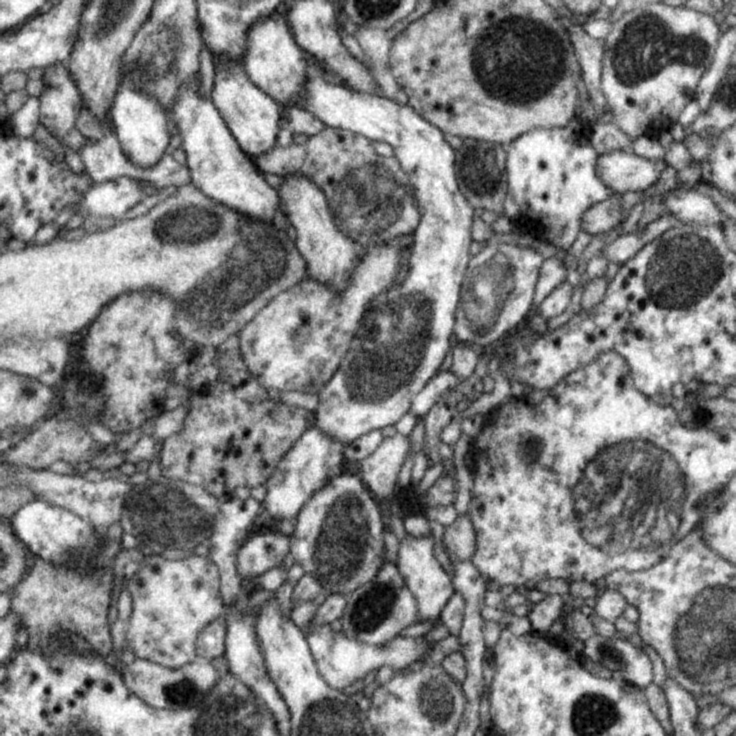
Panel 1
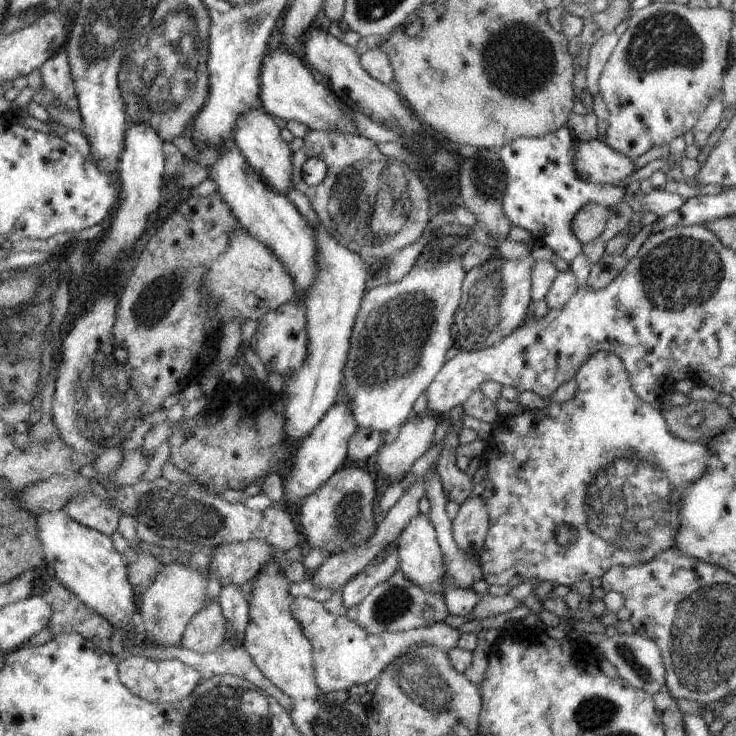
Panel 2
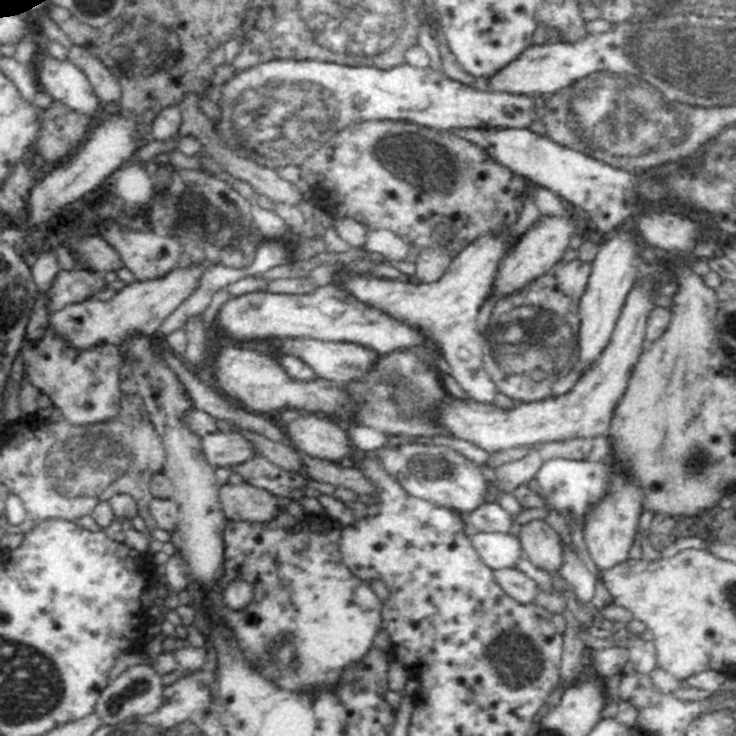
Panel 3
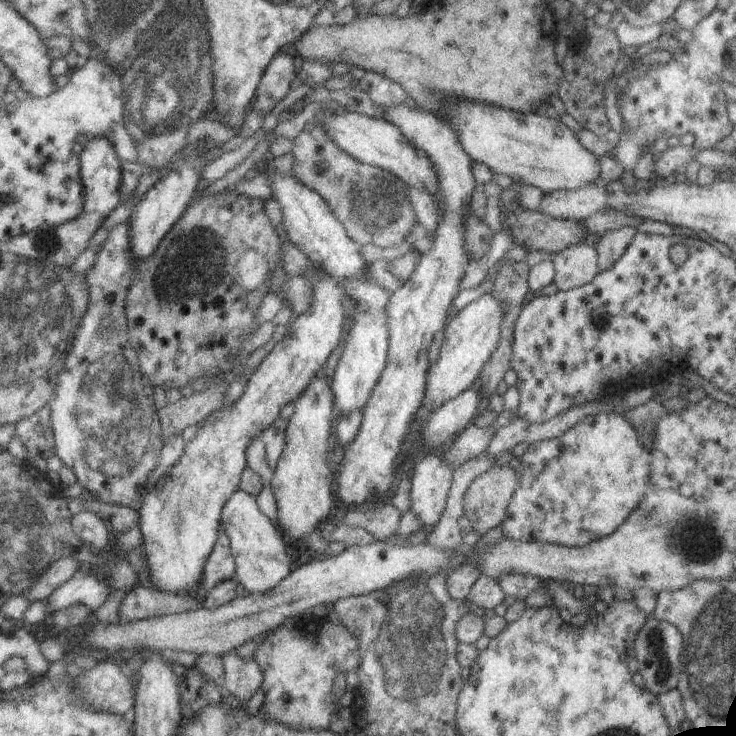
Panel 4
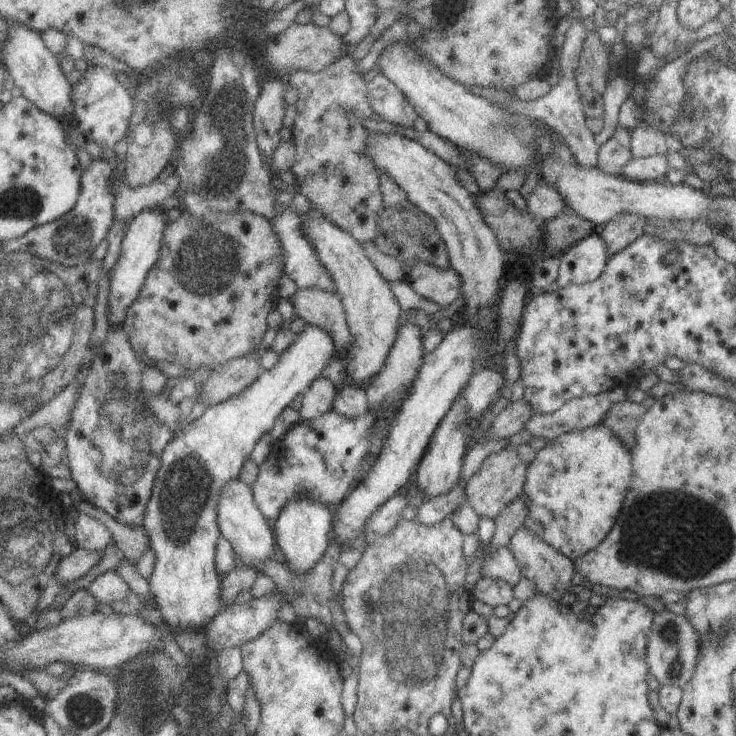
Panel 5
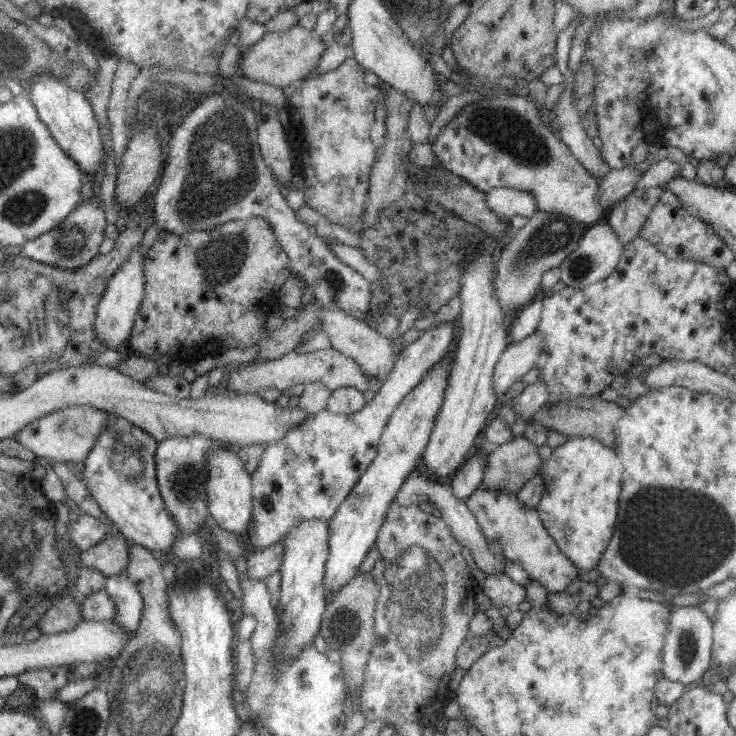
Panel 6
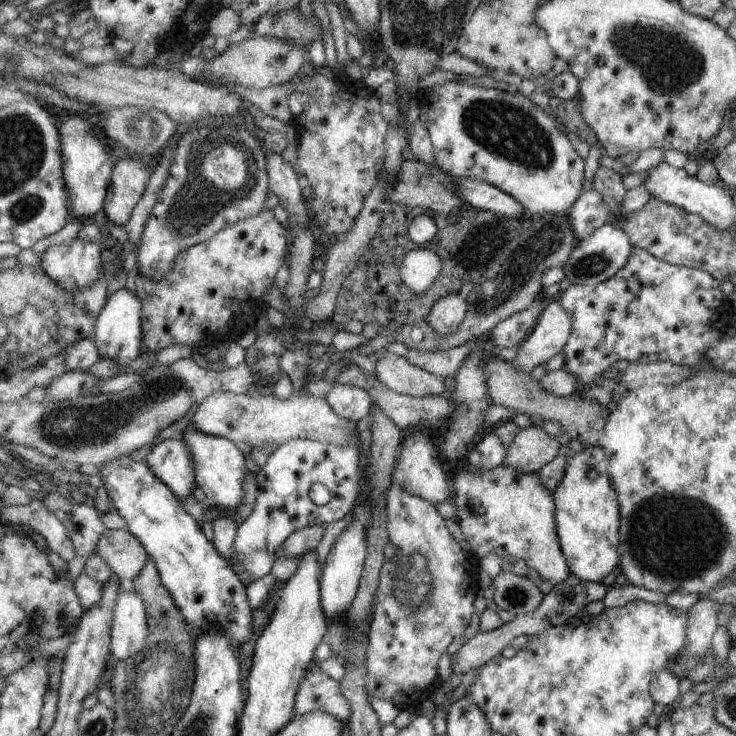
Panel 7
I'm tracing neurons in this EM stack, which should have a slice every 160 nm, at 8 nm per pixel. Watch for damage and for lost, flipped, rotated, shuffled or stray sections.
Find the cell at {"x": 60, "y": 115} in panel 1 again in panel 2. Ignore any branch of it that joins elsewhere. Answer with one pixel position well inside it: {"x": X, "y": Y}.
{"x": 58, "y": 75}

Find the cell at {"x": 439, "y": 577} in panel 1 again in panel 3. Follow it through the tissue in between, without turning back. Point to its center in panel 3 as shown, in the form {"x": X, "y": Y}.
{"x": 220, "y": 450}

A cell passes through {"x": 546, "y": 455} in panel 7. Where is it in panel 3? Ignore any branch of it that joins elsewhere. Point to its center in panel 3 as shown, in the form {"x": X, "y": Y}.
{"x": 243, "y": 503}

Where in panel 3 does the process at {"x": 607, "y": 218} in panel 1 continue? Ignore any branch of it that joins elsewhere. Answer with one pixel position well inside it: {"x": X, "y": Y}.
{"x": 541, "y": 546}

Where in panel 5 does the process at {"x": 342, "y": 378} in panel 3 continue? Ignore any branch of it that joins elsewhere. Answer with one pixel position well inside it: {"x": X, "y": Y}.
{"x": 372, "y": 312}

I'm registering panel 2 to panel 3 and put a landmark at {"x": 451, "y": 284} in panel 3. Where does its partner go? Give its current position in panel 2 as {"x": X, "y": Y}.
{"x": 300, "y": 272}

